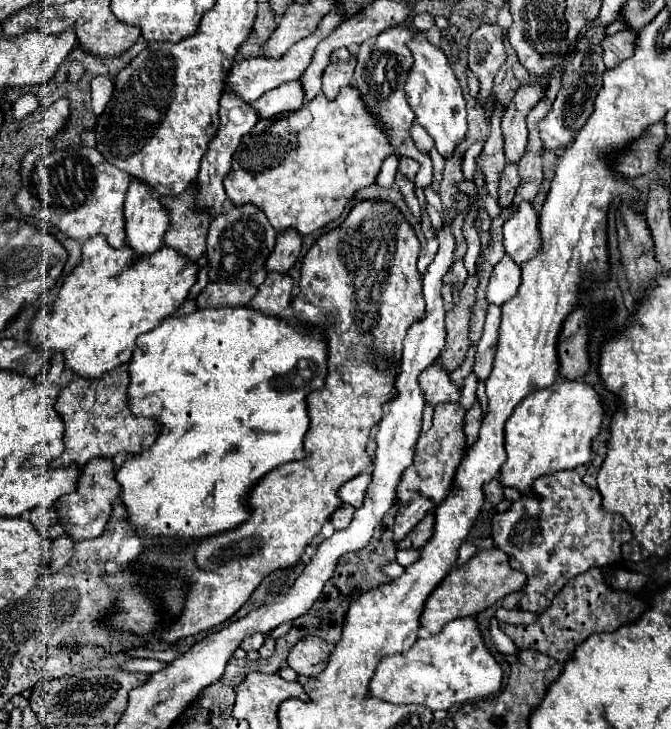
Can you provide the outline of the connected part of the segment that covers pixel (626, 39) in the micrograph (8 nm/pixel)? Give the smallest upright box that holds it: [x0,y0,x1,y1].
[604,30,638,68]

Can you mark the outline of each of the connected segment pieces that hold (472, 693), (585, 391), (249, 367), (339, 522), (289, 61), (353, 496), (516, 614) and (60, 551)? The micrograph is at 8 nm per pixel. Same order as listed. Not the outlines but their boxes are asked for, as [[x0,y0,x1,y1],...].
[[370,616,504,710],[500,376,606,492],[116,306,328,544],[330,506,354,530],[226,8,348,102],[338,472,372,508],[495,608,538,624],[48,534,76,572]]

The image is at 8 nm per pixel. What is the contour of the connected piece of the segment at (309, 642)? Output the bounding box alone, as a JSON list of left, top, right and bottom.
[286,636,332,676]

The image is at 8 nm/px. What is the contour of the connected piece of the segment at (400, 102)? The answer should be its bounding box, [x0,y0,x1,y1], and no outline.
[354,26,432,190]

